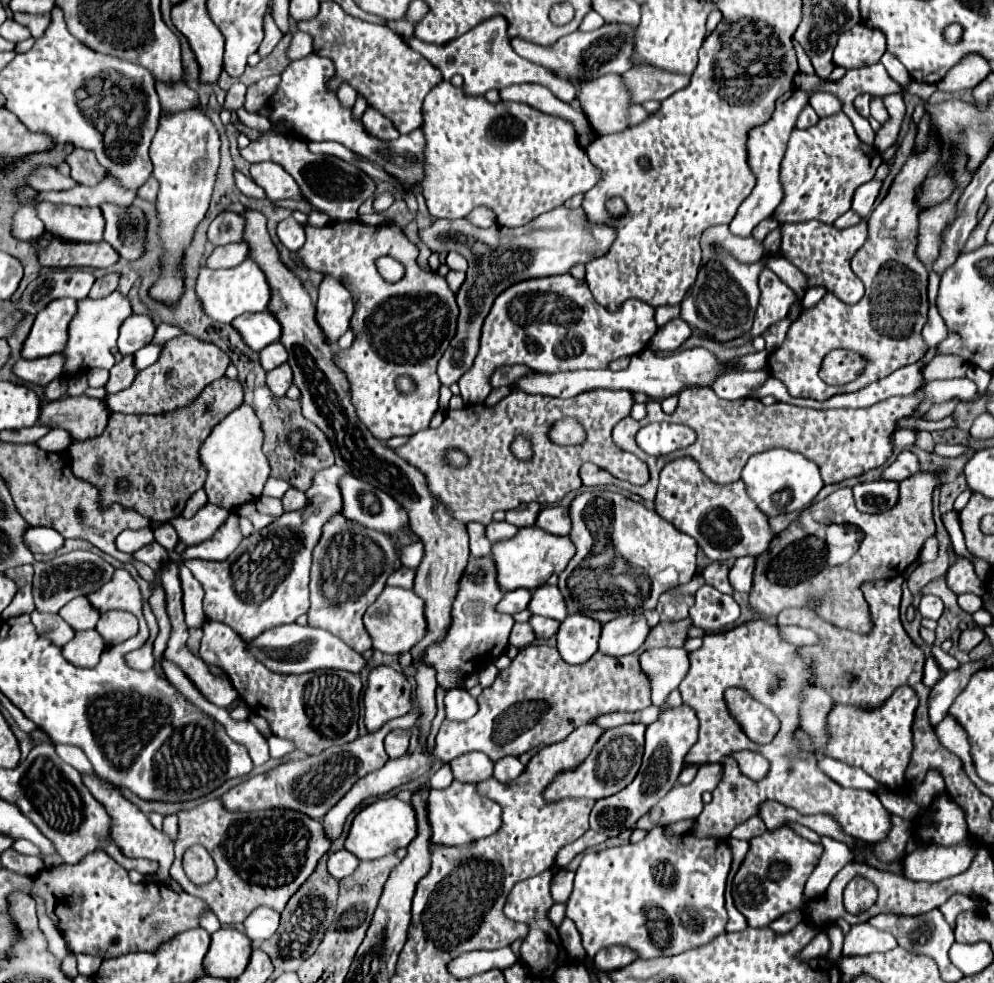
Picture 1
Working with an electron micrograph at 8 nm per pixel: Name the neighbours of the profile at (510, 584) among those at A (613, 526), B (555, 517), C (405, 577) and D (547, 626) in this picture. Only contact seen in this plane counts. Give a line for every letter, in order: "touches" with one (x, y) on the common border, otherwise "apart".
A: touches (573, 553)
B: touches (549, 532)
C: apart
D: apart

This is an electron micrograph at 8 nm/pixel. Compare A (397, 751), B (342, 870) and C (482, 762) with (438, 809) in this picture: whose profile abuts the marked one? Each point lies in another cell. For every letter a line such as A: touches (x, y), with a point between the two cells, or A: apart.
A: apart
B: apart
C: touches (463, 782)

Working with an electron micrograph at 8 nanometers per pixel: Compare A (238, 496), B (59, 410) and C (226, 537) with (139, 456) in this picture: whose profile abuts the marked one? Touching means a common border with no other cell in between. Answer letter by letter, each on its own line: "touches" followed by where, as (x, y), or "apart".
A: touches (206, 438)
B: touches (94, 436)
C: apart

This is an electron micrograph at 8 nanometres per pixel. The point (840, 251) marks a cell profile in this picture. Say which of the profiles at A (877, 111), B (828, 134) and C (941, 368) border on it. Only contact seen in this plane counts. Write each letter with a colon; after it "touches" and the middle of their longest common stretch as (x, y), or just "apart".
A: apart
B: touches (807, 221)
C: apart

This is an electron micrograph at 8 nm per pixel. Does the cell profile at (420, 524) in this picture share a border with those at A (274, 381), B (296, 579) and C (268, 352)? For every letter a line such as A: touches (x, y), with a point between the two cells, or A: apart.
A: touches (291, 371)
B: touches (342, 467)
C: touches (285, 349)

